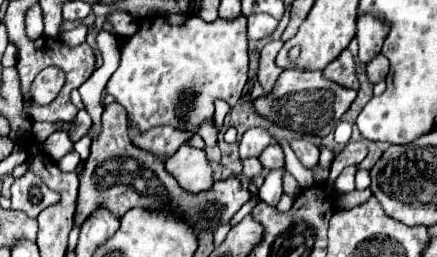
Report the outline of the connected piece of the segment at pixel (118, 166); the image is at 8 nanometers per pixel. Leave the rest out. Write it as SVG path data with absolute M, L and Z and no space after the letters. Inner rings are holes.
M110 103L104 107L102 129L92 139L92 151L86 159L86 167L80 177L74 225L82 227L82 223L100 207L106 207L116 217L122 217L126 211L138 207L146 211L170 213L184 221L188 227L192 227L196 233L216 231L220 225L226 225L250 197L252 193L244 189L236 177L214 181L214 185L202 193L190 193L182 189L180 183L166 171L162 161L156 161L152 153L136 147L130 141L124 107L118 103ZM136 183L138 189L134 187Z

